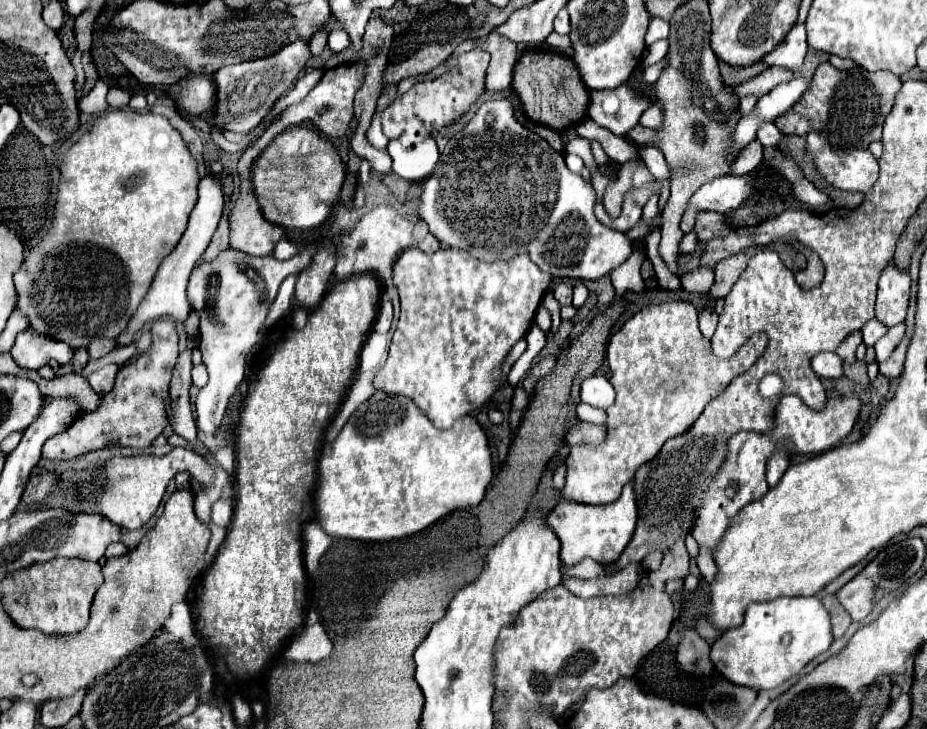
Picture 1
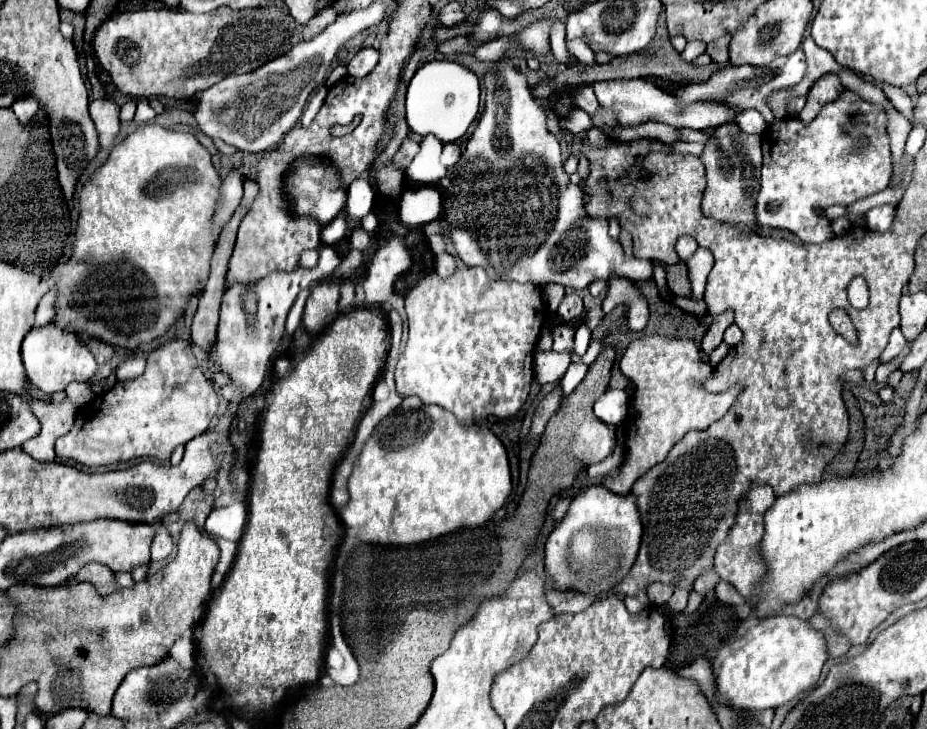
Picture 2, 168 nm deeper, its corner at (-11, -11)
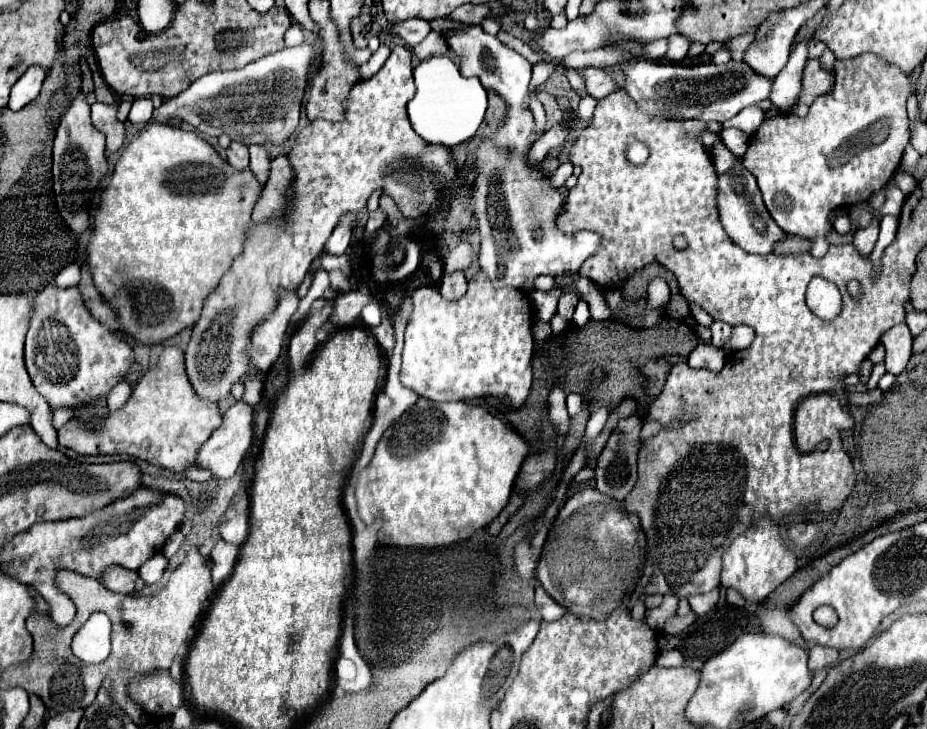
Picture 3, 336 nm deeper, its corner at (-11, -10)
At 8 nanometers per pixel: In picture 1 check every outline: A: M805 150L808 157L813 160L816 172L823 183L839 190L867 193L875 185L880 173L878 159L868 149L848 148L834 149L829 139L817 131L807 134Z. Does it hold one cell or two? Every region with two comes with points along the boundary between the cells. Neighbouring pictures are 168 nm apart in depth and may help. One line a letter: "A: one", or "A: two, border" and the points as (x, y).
A: one

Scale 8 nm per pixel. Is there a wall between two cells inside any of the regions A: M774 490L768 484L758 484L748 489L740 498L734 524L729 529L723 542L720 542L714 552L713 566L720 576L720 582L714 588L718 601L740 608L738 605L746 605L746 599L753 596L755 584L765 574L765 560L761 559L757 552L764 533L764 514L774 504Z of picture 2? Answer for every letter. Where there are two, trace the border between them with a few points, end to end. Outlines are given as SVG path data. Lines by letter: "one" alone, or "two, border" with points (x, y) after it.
A: two, border (721, 580), (727, 580), (746, 598)

